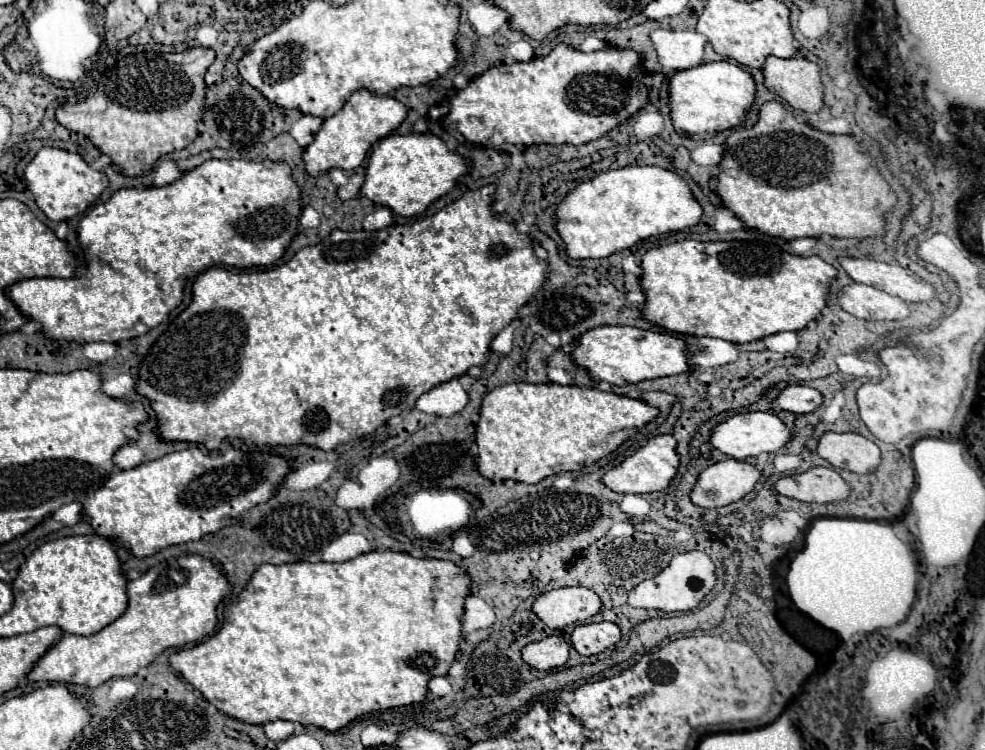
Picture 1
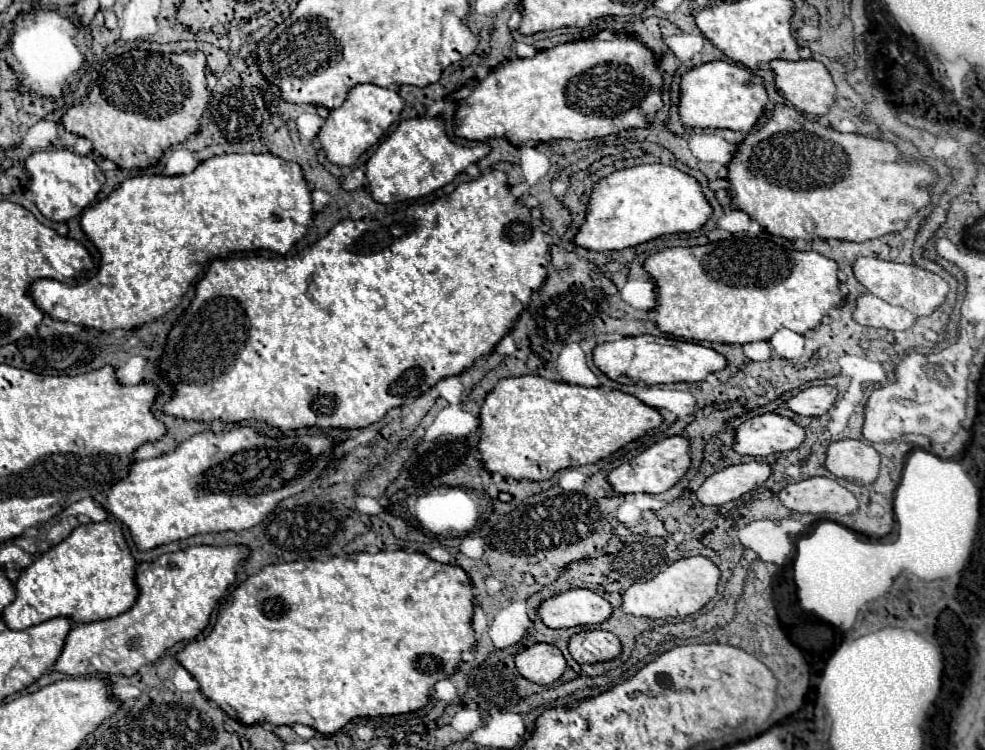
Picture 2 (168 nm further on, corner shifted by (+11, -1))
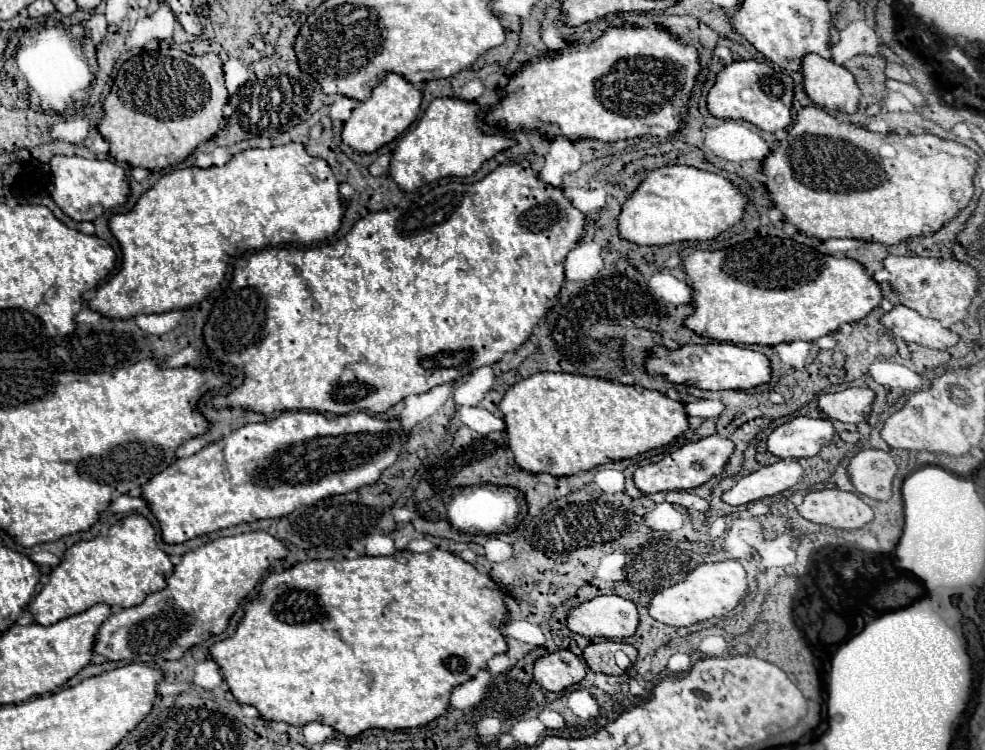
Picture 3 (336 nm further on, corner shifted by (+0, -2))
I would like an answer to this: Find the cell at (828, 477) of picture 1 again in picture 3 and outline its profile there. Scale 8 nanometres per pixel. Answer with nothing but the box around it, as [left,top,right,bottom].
[798,488,874,530]

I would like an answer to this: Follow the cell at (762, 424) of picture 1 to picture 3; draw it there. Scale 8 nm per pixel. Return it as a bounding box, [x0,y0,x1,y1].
[768,418,836,458]

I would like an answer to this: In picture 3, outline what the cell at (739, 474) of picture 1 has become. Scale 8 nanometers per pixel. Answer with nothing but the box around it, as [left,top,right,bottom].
[722,460,804,506]

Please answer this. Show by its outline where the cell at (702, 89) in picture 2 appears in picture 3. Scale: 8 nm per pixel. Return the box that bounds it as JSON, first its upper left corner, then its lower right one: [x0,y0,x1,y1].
[708,60,794,132]

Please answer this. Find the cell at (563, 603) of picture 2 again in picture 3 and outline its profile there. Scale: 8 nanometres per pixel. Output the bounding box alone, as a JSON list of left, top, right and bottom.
[568,596,638,638]

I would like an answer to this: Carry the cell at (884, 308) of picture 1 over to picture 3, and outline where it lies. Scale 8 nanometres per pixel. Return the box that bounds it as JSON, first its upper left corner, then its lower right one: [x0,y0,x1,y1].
[880,304,960,350]

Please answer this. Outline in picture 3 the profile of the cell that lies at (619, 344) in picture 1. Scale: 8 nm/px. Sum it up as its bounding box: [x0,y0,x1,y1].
[646,344,772,390]

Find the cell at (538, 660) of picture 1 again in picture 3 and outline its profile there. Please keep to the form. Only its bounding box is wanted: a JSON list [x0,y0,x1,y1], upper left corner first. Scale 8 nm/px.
[534,650,584,692]

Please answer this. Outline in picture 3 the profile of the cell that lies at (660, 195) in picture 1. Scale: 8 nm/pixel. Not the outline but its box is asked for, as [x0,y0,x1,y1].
[618,166,746,246]

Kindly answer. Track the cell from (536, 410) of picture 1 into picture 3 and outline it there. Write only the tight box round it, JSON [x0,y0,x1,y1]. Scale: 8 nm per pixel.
[498,372,688,476]

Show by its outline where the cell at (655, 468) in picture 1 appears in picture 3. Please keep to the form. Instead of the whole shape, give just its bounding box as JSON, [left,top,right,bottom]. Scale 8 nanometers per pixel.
[634,434,734,494]

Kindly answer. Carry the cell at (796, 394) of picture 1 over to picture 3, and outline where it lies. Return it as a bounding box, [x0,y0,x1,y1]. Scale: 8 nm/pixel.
[818,388,876,424]

